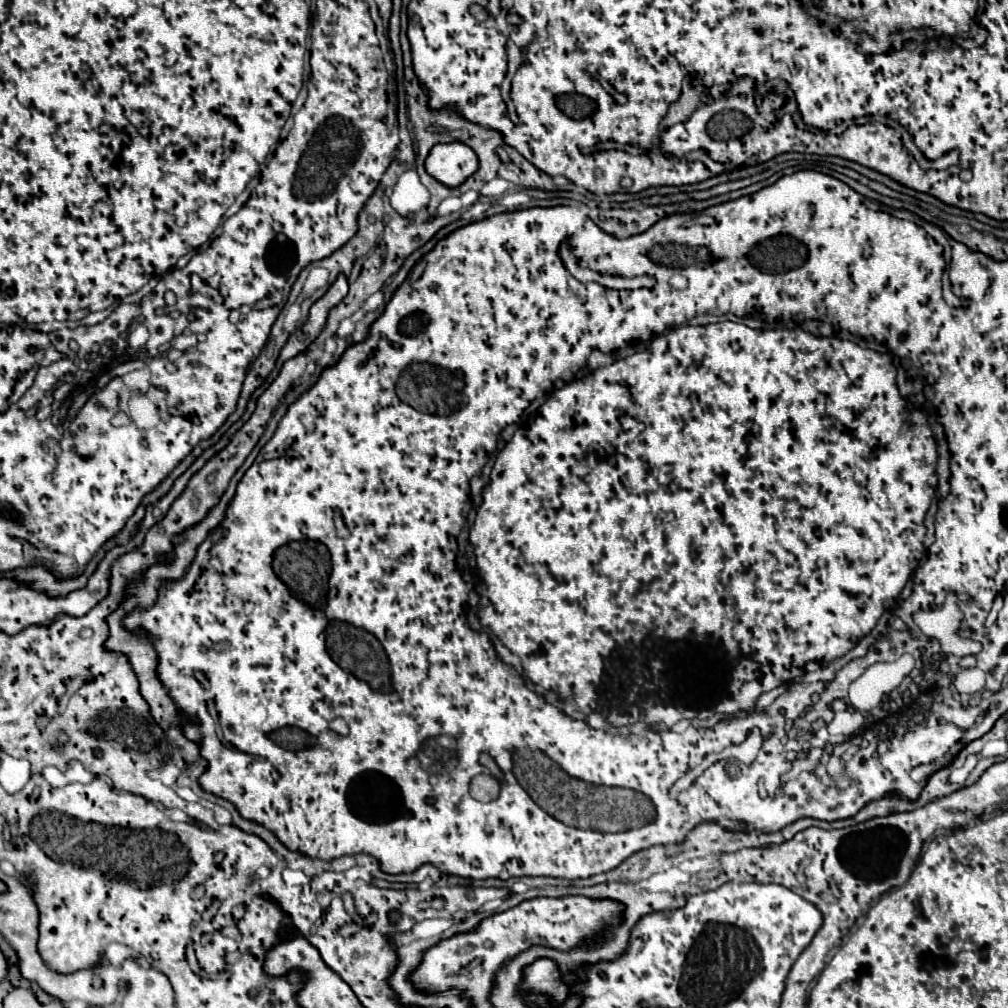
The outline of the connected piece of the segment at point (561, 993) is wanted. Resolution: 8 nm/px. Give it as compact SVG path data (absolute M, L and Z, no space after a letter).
M537 959L533 965L525 969L523 983L521 983L523 993L549 993L557 1003L563 1001L569 993L569 987L561 981L561 973L553 961L547 959Z

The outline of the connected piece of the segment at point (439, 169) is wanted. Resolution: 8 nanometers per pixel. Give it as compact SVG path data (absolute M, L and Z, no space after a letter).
M458 141L435 145L427 157L427 173L449 189L463 185L477 167L475 151Z

